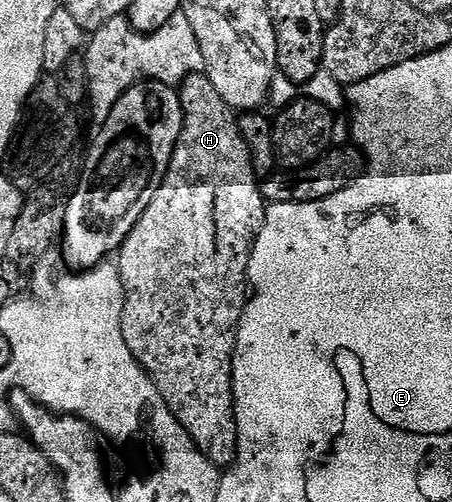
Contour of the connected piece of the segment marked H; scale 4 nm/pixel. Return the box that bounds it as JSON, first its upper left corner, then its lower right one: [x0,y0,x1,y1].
[116,73,268,468]

